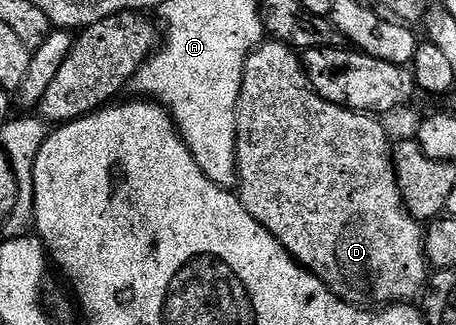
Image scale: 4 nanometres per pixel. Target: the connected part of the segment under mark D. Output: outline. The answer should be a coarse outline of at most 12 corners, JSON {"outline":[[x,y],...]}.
{"outline":[[266,39],[237,104],[243,207],[348,305],[426,288],[376,116]]}

